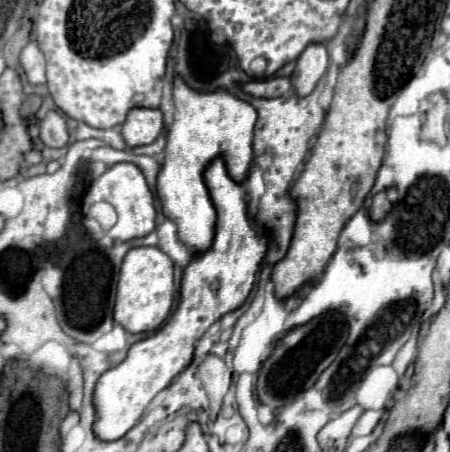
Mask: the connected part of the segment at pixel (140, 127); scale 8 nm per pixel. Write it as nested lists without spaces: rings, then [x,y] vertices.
[[[132,108],[122,124],[122,138],[128,146],[152,144],[162,132],[162,112],[152,108]]]

